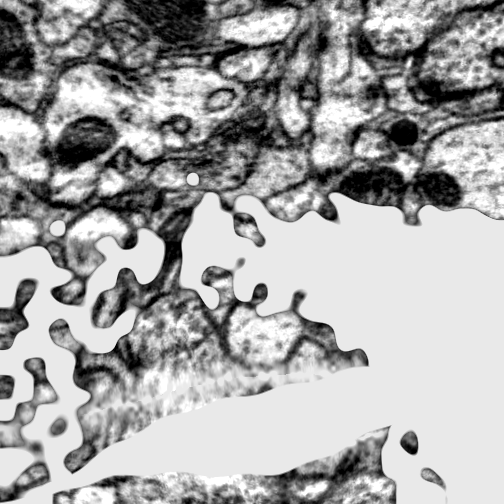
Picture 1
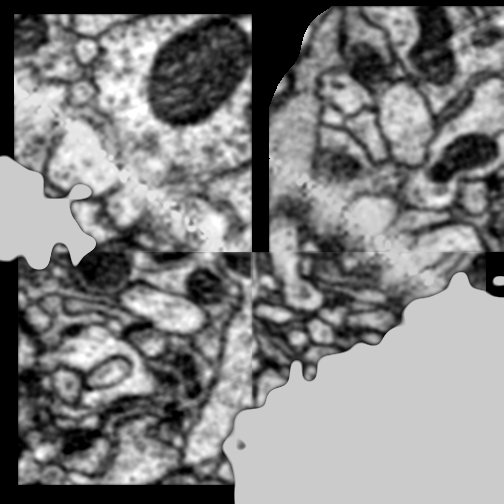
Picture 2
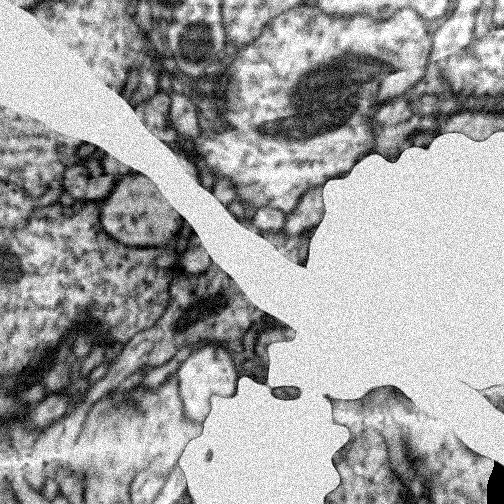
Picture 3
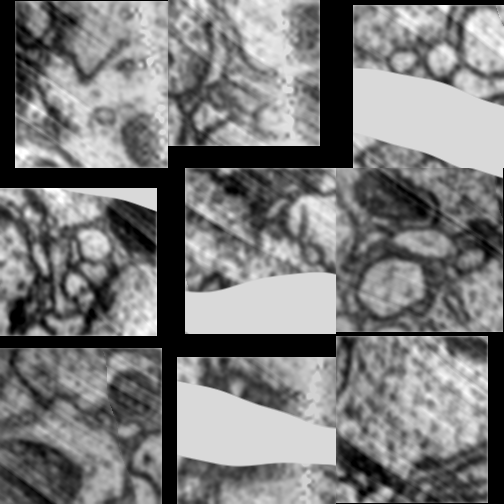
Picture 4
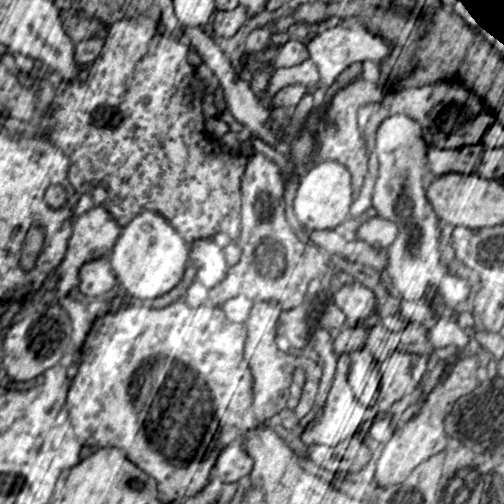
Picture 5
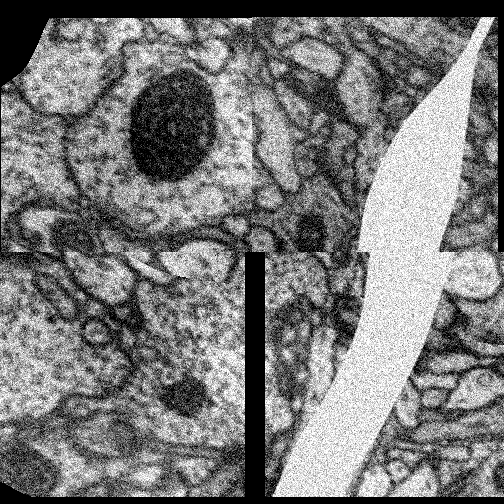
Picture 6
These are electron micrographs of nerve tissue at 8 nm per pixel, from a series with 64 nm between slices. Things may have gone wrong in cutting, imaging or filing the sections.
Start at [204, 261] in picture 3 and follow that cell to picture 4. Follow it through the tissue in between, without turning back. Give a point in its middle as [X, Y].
[470, 84]

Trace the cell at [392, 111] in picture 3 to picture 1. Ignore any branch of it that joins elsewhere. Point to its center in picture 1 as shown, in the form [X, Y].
[370, 146]

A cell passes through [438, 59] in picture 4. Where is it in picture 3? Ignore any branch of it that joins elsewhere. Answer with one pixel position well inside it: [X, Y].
[223, 194]

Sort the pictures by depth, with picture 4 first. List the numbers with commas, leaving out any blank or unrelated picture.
4, 1, 2, 5, 6, 3

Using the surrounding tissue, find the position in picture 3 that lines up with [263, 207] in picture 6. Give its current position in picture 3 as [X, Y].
[251, 216]

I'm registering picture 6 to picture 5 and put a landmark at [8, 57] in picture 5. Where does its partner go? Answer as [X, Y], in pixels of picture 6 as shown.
[106, 482]

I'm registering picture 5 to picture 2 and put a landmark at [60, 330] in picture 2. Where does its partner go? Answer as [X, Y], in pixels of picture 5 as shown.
[422, 351]

